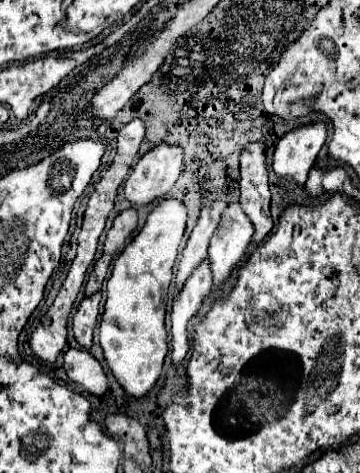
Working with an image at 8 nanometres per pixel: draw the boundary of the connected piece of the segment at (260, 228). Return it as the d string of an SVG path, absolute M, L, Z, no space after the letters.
M247 142L241 152L241 206L245 214L255 224L253 242L261 242L273 228L273 218L269 212L271 192L267 178L267 160L265 160L265 142Z

